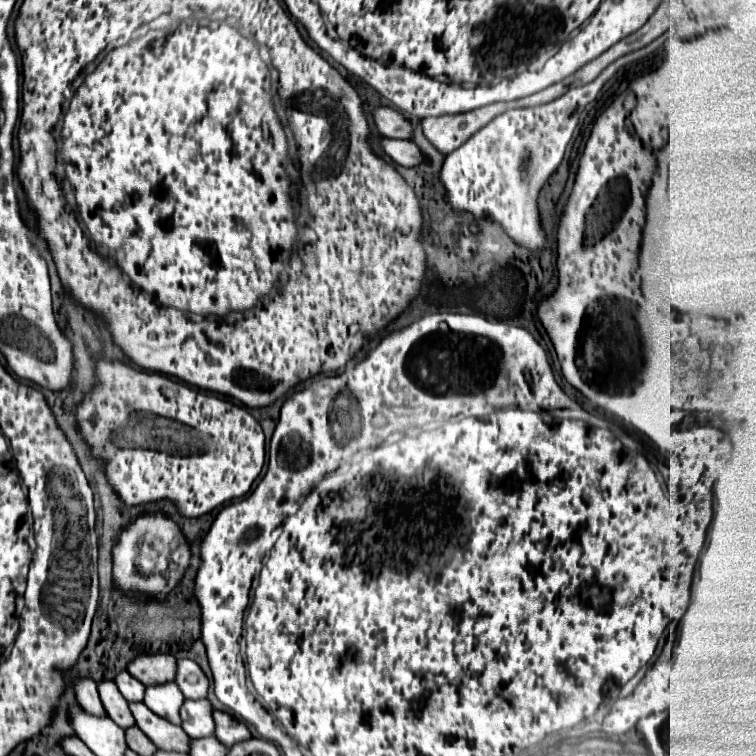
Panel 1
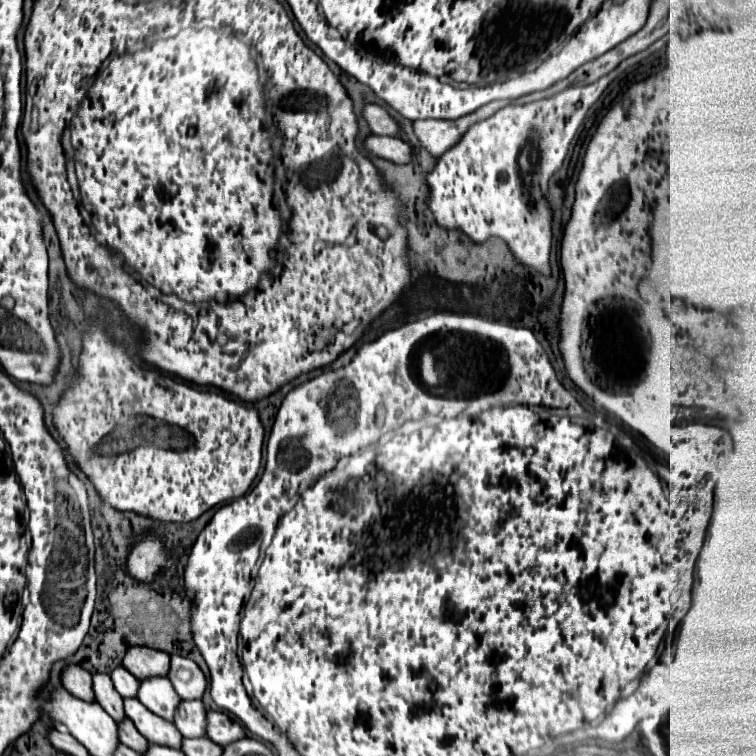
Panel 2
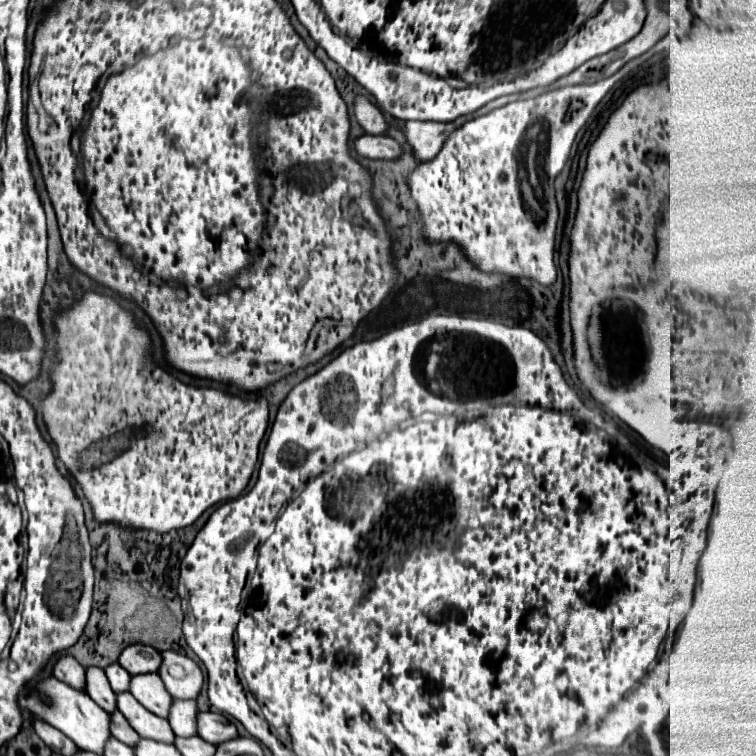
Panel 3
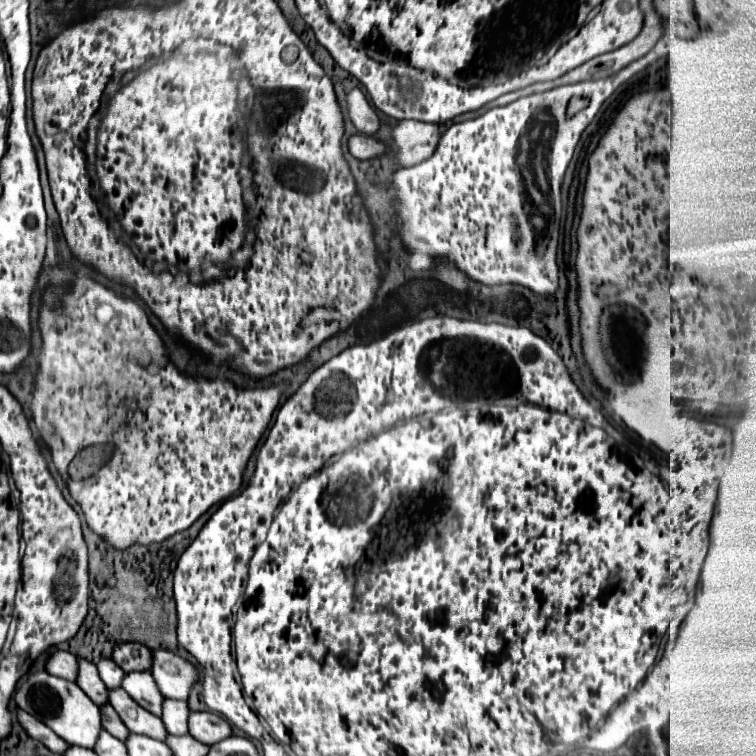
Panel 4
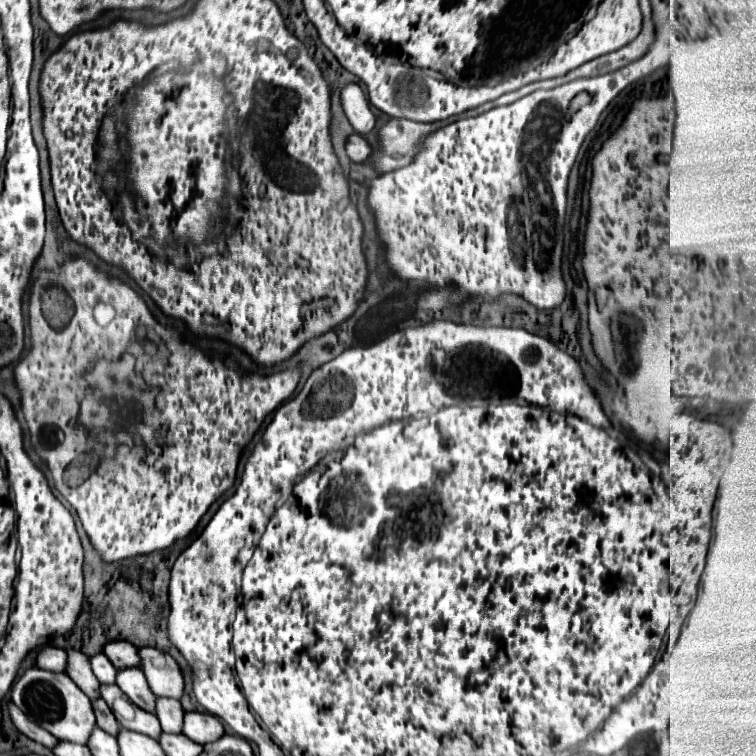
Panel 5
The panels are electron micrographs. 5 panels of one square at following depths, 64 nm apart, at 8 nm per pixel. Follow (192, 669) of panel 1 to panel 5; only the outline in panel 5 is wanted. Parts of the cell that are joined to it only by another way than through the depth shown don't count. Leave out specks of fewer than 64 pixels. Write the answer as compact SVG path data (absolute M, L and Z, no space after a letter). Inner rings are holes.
M138 648L138 652L140 668L148 680L150 690L156 696L180 698L184 690L184 680L176 660L170 654L160 652L156 648Z

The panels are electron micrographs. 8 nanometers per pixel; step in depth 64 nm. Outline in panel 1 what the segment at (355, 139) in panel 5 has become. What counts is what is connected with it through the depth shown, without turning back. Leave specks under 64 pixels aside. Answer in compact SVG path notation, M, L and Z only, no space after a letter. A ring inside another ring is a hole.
M382 138L380 146L400 166L414 166L414 164L420 164L422 160L422 152L418 150L416 144L412 144L412 140Z

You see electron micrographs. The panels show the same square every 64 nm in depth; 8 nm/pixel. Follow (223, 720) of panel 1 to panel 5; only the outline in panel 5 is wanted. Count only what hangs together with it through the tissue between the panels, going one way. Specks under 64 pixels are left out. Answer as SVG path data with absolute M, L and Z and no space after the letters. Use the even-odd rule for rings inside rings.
M186 712L184 714L184 724L182 724L182 734L188 736L196 744L208 744L218 740L224 734L224 728L218 718L212 718L210 714L204 712Z

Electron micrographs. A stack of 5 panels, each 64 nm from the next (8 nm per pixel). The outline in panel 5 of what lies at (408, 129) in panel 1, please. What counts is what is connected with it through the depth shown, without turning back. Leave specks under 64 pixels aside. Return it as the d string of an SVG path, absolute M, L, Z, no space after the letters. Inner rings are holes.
M346 84L340 92L340 102L344 108L344 114L348 116L350 124L358 134L366 134L374 128L376 120L370 110L370 104L358 84Z

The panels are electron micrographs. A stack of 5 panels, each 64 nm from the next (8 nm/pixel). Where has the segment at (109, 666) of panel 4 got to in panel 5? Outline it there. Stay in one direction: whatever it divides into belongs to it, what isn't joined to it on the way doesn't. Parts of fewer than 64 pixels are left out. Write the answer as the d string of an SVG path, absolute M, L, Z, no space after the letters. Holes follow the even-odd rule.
M104 654L90 656L88 660L90 660L90 666L92 666L94 676L96 676L102 684L114 684L114 678L116 678L116 668L110 664L110 660L108 660Z

